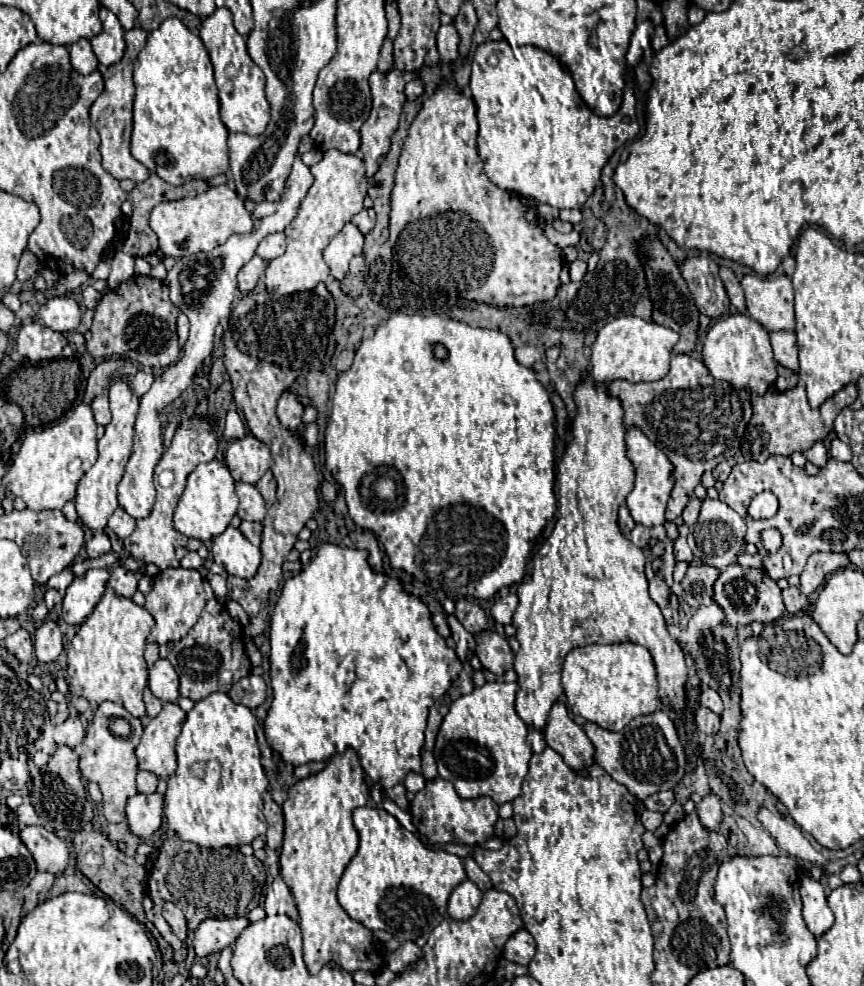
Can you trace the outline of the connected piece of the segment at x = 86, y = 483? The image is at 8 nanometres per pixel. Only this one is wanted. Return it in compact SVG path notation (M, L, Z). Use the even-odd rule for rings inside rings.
M119 379L111 385L109 389L109 403L111 403L111 413L113 419L105 427L105 435L99 439L99 459L97 463L81 477L79 487L77 487L77 513L81 521L91 527L91 529L105 529L107 519L113 515L117 509L117 485L123 477L127 459L131 457L133 451L133 435L135 435L135 419L139 411L139 397L131 391L129 383Z

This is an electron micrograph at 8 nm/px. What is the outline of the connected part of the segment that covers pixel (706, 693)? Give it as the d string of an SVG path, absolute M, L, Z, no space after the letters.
M703 689L703 691L701 691L701 697L699 697L699 703L701 703L703 707L711 709L711 711L717 713L717 715L723 711L721 697L719 697L717 691L713 691L713 689Z

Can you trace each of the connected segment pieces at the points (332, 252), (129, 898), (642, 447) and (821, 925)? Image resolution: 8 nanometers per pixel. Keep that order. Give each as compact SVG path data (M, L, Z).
M345 223L341 233L327 245L325 249L325 263L331 269L331 275L335 279L343 279L347 273L347 265L353 257L357 257L363 251L363 233L357 225Z
M79 831L73 839L75 853L77 853L77 869L107 897L113 899L115 905L121 905L127 909L133 917L137 917L141 923L145 923L145 911L143 911L143 891L145 891L145 877L147 871L143 865L139 865L133 857L121 853L117 847L109 843L109 839L99 831Z
M629 427L625 441L627 441L627 455L633 461L635 471L637 471L635 487L627 495L627 507L631 511L631 517L635 519L635 523L641 523L645 527L663 525L665 523L665 505L667 505L669 493L675 483L673 465L667 459L667 455L655 443L651 443L639 427Z
M807 875L807 877L803 877L799 891L801 891L801 899L803 899L805 923L811 929L811 933L815 937L819 937L835 921L835 917L833 917L833 913L831 913L831 909L827 905L823 885L819 881L815 881L811 875Z

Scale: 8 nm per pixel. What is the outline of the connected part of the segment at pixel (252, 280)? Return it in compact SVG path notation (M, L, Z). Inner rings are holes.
M255 255L249 263L245 263L245 265L241 267L241 271L239 271L239 275L237 275L241 293L247 293L247 291L251 291L251 289L257 285L257 281L259 281L261 273L265 271L265 267L267 267L267 261L261 259L259 255Z

